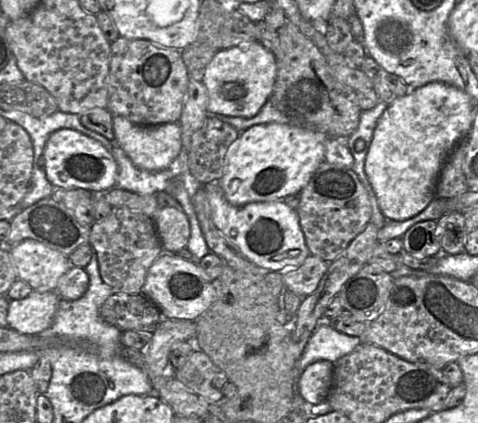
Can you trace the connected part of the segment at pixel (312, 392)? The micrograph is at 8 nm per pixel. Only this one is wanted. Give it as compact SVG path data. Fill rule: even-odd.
M327 360L308 365L299 378L297 393L310 404L323 402L332 386L333 370L334 363Z

